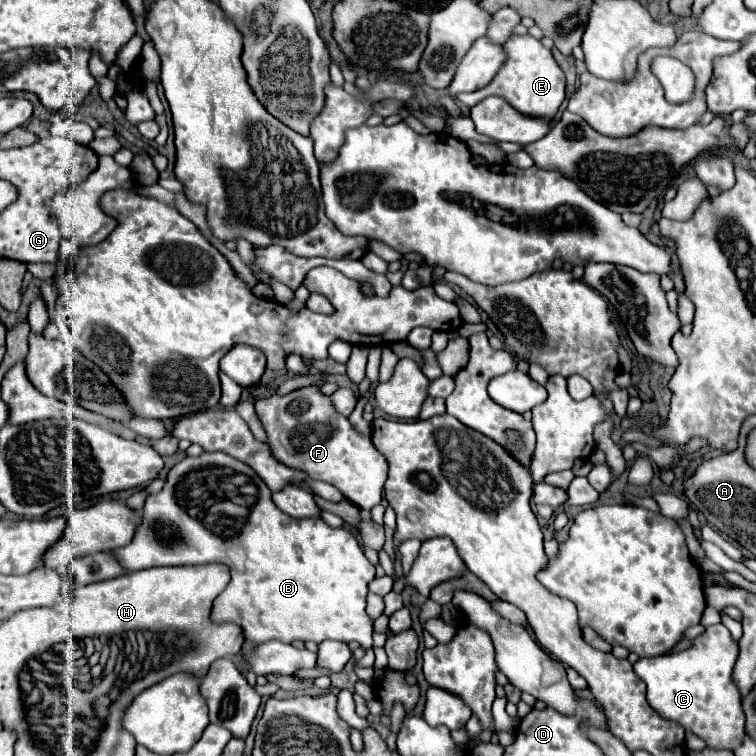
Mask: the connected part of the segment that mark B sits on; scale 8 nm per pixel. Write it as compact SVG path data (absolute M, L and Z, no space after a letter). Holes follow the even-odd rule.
M214 451L198 457L186 457L170 469L164 489L146 499L142 523L136 529L132 543L112 553L116 553L116 561L120 561L128 571L168 565L226 565L232 579L216 597L210 617L212 623L234 621L240 625L250 645L262 645L272 639L284 643L292 643L296 639L314 643L334 639L344 643L358 641L362 647L372 649L372 621L364 607L368 583L374 579L374 565L364 557L358 539L346 527L328 527L320 517L316 523L310 523L314 519L292 519L274 505L270 495L268 485L258 477L258 473L252 471L250 465L244 465L244 461L228 457L228 453ZM200 477L220 477L220 483L238 485L230 499L236 499L236 505L246 507L248 515L236 537L224 539L214 535L178 505L176 495L170 501L170 485L176 489L184 479L192 481ZM156 523L174 527L180 539L164 541L154 537ZM242 551L246 557L244 571Z

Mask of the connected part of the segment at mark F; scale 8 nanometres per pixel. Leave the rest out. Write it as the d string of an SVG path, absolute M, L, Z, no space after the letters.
M302 387L286 395L272 395L256 401L256 413L266 429L268 445L278 461L302 469L310 479L334 485L348 501L370 511L382 501L382 489L388 475L388 461L374 449L372 441L360 435L346 417L336 413L330 397L318 393L318 387Z

